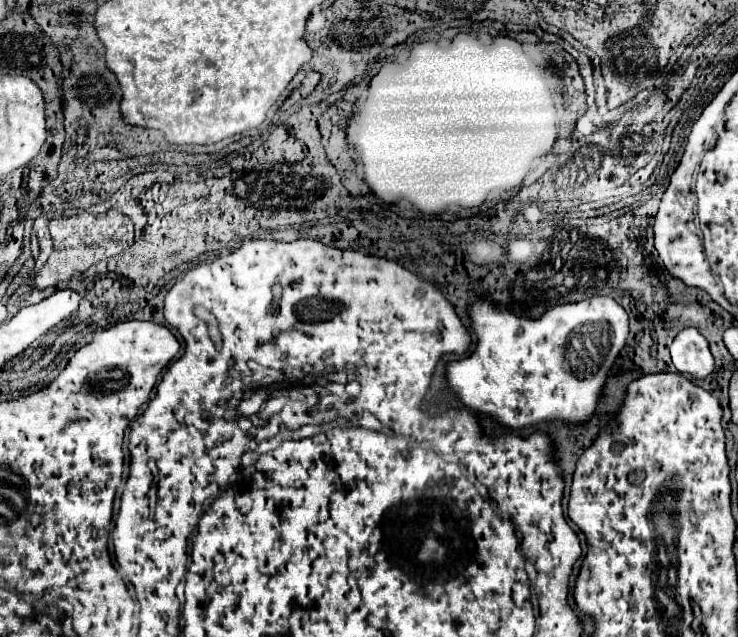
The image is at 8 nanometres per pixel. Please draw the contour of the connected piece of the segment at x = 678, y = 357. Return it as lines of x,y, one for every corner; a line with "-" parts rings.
693,326
683,328
675,336
671,344
671,358
679,374
705,378
713,372
713,354
709,350
709,344

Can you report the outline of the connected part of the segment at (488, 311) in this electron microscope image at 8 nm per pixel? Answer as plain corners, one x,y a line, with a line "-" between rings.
595,296
595,298
589,298
589,300
583,300
583,302
575,302
575,304
563,304
563,306
555,306
551,310
547,310
539,320
527,320
527,318
521,318
521,316
515,316
511,312
507,312
507,308
503,306
497,306
493,302
489,302
489,298
483,298
483,300
477,300
475,304
469,306
471,310
471,320
473,320
473,330
475,334
479,336
479,342
477,342
477,348
471,356
459,360
459,362
451,362
447,366
447,380
449,380
449,386
451,390
457,394
457,398
471,410
475,412
481,412
481,414
489,414
491,418
495,418
499,424
505,424
505,426
511,426
511,428
527,428
527,426
533,426
537,422
543,422
543,420
563,420
563,422
571,422
571,424
579,424
579,422
585,422
597,408
597,400
599,400
599,394
601,394
601,388
605,384
605,378
607,378
607,372
611,368
611,364
615,362
615,358
619,356
621,348
625,346
625,340
627,340
627,334
629,334
629,318
627,318
627,312
623,310
623,306
619,306
613,298
609,296

